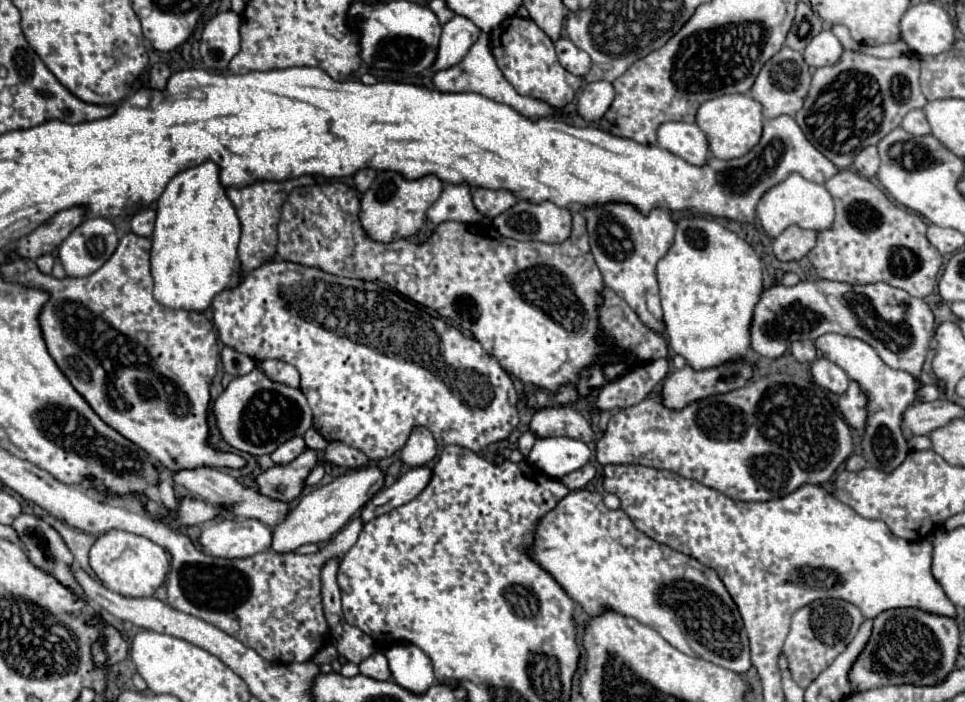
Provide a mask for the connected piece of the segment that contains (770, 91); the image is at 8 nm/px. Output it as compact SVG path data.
M783 46L769 62L765 62L749 94L757 102L761 102L765 118L777 118L781 114L795 116L805 102L805 96L809 92L809 82L811 82L811 74L809 74L809 66L803 60L803 54L793 48Z

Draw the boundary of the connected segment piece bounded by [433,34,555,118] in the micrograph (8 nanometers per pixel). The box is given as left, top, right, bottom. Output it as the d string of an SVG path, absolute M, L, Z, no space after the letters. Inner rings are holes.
M481 34L479 40L471 46L471 50L467 52L467 56L463 58L461 64L449 68L449 70L441 70L435 74L433 84L437 90L441 92L477 92L477 94L485 94L487 98L493 98L495 102L505 102L507 106L513 106L517 112L525 114L527 118L545 118L545 116L553 116L553 108L545 102L537 102L535 98L529 96L521 96L513 90L513 86L509 86L509 82L505 82L501 70L497 70L495 58L489 50L489 36Z

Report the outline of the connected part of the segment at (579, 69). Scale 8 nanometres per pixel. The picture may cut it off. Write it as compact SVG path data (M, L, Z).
M561 38L555 42L555 50L557 50L557 58L561 62L561 66L565 66L565 70L569 70L575 76L585 76L591 68L591 58L587 52L579 50L569 38Z

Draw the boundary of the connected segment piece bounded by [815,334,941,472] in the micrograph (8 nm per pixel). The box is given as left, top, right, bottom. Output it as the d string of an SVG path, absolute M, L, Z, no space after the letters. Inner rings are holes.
M823 334L815 340L815 346L821 354L825 354L829 360L833 360L837 366L841 366L849 378L861 384L865 394L869 396L869 418L867 418L867 428L861 440L863 448L863 458L867 460L869 466L879 468L883 472L891 472L897 468L907 452L907 440L901 432L901 414L913 404L913 402L929 402L937 400L941 396L939 388L933 384L917 384L913 376L901 370L889 368L877 352L863 340L857 338L847 338L841 334Z

